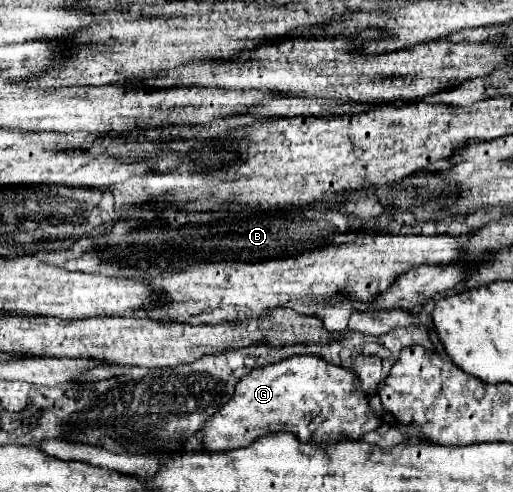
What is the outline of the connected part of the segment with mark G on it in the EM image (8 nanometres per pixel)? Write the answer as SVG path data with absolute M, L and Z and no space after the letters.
M306 354L290 356L278 364L268 364L266 368L246 374L238 382L234 398L202 428L202 444L216 452L232 450L250 446L258 436L272 432L292 432L300 442L314 440L318 444L330 444L344 436L358 440L366 432L376 430L380 422L382 414L370 408L368 396L354 370Z

